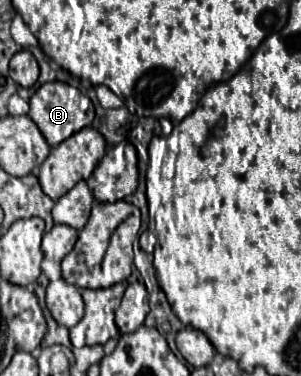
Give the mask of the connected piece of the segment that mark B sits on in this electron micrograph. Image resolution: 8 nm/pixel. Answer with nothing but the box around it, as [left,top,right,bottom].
[28,81,95,145]

